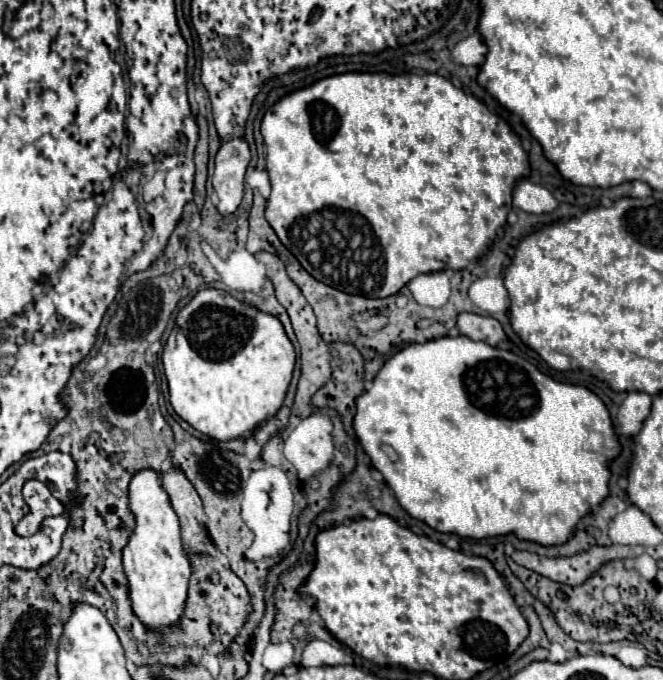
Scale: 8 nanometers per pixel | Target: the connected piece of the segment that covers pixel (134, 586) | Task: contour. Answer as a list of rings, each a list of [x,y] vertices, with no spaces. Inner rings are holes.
[[[143,470],[133,476],[129,484],[129,508],[137,520],[131,540],[123,550],[123,570],[129,580],[129,598],[141,624],[149,632],[165,636],[167,630],[175,628],[185,614],[191,564],[181,544],[177,514],[169,506],[169,498],[159,486],[153,470]]]

